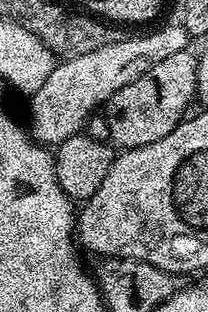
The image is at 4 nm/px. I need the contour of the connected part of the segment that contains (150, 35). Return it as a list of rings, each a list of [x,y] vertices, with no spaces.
[[[173,22],[173,24],[166,25],[165,28],[155,28],[148,30],[153,30],[153,32],[148,32],[145,36],[130,34],[126,38],[126,42],[110,42],[106,46],[98,46],[98,50],[90,50],[90,54],[61,59],[53,67],[50,78],[46,78],[46,82],[42,82],[42,86],[38,86],[31,93],[31,135],[45,146],[61,144],[66,138],[77,135],[83,129],[84,121],[99,109],[96,107],[99,104],[100,107],[107,105],[109,98],[118,90],[122,90],[122,86],[134,82],[134,78],[146,74],[146,70],[150,70],[150,66],[154,66],[158,62],[162,62],[162,58],[170,58],[170,54],[178,54],[189,47],[190,37],[183,24]]]

